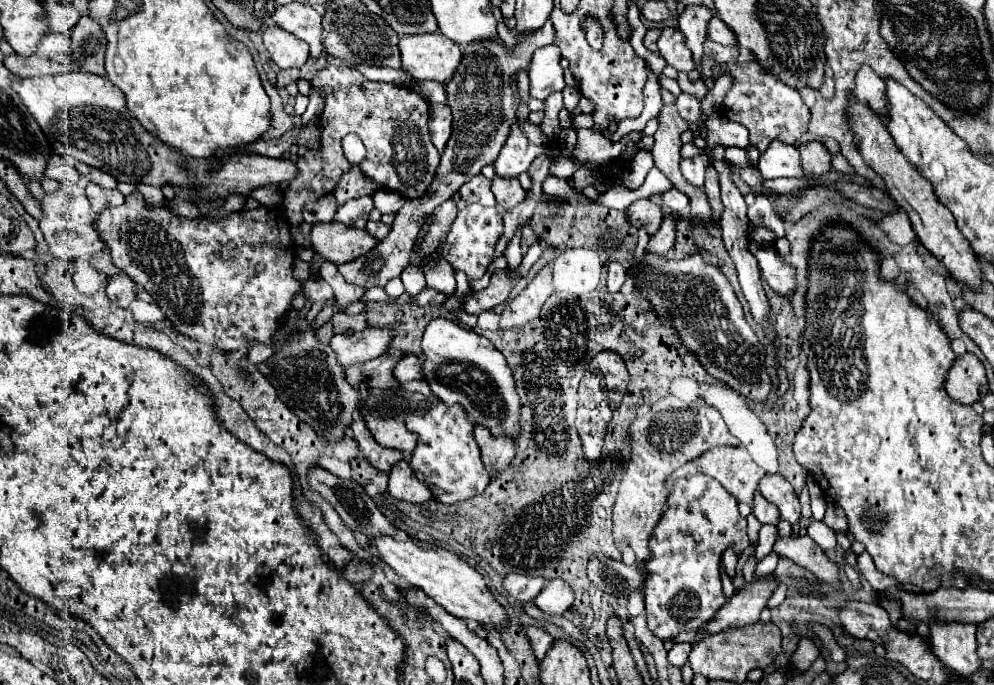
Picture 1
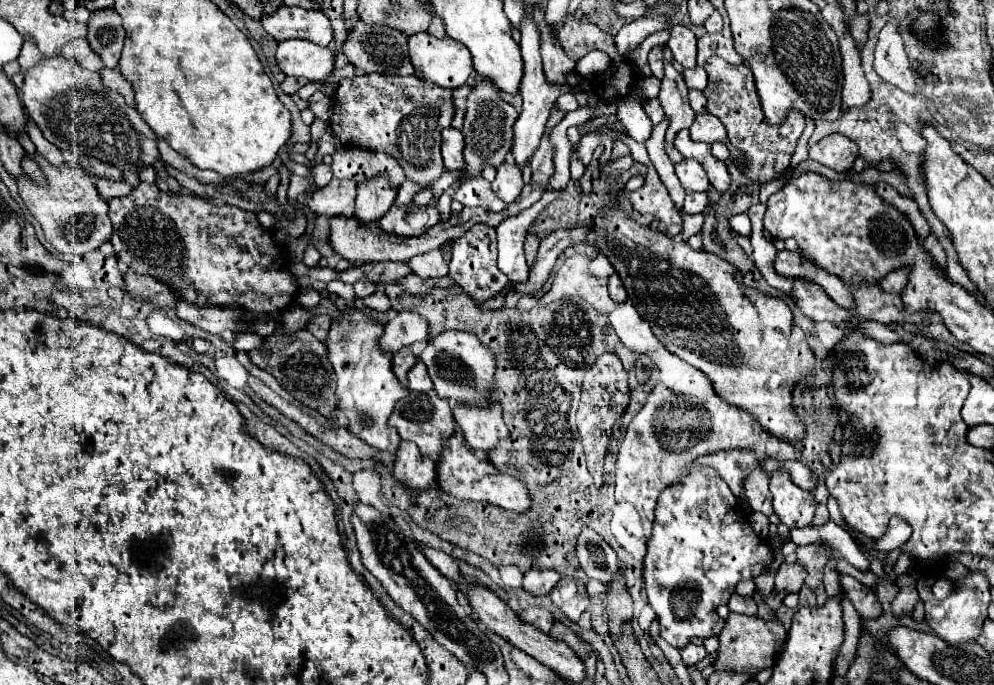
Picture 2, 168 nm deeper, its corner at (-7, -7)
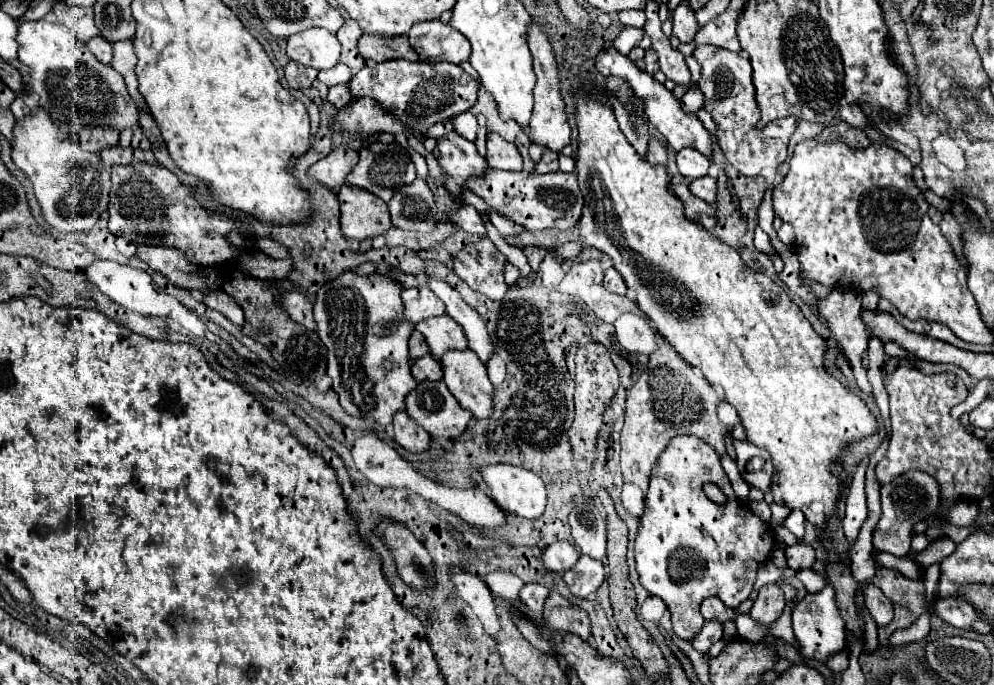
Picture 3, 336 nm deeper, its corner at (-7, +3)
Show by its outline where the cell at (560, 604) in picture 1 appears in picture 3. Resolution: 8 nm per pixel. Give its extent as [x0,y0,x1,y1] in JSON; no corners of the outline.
[563,555,603,599]

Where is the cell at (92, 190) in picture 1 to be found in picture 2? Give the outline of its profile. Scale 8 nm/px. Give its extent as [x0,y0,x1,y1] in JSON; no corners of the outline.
[95,177,131,199]

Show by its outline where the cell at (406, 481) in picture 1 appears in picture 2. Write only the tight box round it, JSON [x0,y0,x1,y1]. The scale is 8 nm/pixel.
[393,441,435,491]

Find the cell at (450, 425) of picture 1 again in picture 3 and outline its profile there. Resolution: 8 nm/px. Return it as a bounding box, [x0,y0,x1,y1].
[479,463,547,519]

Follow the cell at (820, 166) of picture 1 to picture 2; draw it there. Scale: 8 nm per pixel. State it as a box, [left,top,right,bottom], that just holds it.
[809,133,859,173]

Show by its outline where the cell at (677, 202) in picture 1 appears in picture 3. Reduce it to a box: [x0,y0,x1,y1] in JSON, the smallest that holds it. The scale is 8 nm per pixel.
[689,177,717,203]

